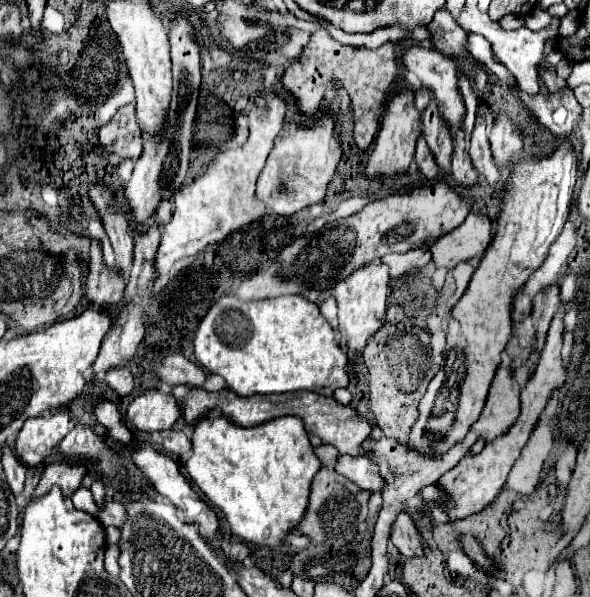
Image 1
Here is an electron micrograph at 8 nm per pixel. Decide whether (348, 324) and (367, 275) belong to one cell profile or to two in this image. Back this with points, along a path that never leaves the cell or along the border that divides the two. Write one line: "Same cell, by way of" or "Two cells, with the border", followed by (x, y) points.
Same cell, by way of (360, 309)

